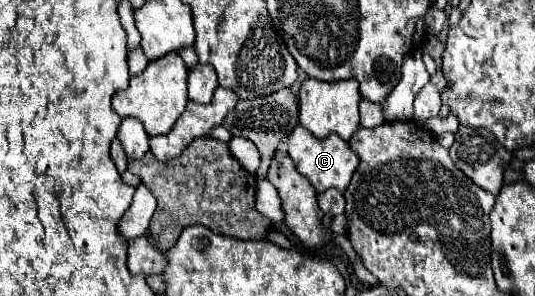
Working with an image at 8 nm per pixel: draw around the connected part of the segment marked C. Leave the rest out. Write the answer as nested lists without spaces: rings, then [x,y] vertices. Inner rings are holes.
[[[297,125],[289,135],[289,157],[293,159],[297,171],[309,179],[309,183],[315,187],[317,193],[323,193],[325,189],[331,189],[331,187],[345,191],[353,171],[357,169],[357,155],[353,153],[353,149],[349,149],[347,141],[343,141],[335,133],[327,135],[325,139],[317,139],[303,125]]]

